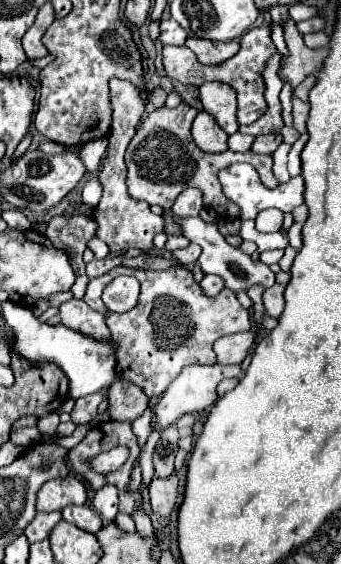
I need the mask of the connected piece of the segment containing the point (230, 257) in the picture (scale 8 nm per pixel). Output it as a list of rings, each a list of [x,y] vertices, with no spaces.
[[[164,210],[164,214],[172,216],[172,218],[182,226],[182,232],[184,232],[184,236],[186,236],[190,242],[202,246],[202,254],[200,254],[200,258],[198,258],[198,262],[202,264],[202,270],[204,270],[206,274],[218,274],[218,276],[222,276],[226,288],[238,292],[238,290],[242,290],[242,288],[250,288],[252,284],[262,284],[264,288],[268,288],[268,286],[274,284],[274,272],[272,272],[266,264],[262,264],[262,262],[254,264],[248,254],[240,252],[240,248],[232,248],[232,246],[224,240],[224,236],[220,234],[220,230],[218,230],[216,224],[206,224],[202,218],[182,220],[182,218],[174,216],[172,210]]]

